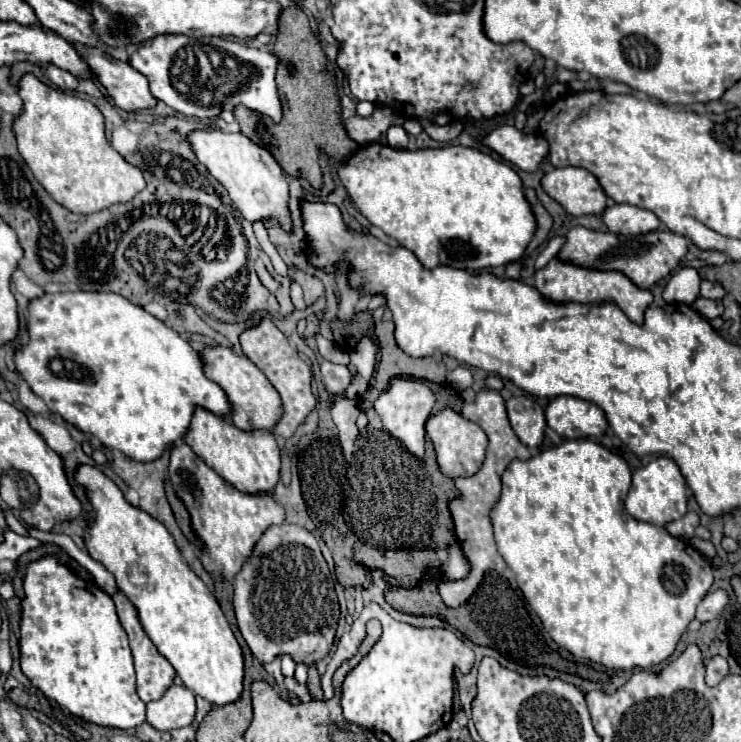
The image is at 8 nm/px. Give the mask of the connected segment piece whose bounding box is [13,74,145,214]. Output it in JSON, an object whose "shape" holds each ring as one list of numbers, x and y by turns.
{"shape":[[23,74,17,86,17,94,23,100,23,110,13,122,13,132,17,138,17,148,39,184,51,194,55,202,65,206,67,210,75,214,91,214,99,212,115,202,127,202,131,200,137,192,145,188,145,180,139,168,127,164,117,150,111,148,111,144,105,138,105,128,103,128,103,114,99,108,85,100,77,98,73,94,65,94,61,90,49,88,43,84,35,74]]}

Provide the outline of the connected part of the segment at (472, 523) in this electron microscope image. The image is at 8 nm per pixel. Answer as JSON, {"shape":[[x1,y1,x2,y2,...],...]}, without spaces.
{"shape":[[481,392,481,394,475,396,473,402,463,406,461,414,465,418,471,418,473,422,477,422,485,430,489,442,483,466,479,468,479,472,475,476,455,480,461,496,455,498,453,502,449,502,449,510,453,514,453,524,455,524,455,536,461,542,463,554,465,554,465,558,469,562,469,568,471,568,469,576,463,578,463,580,441,580,437,584,441,600,447,606,451,606,451,608,463,604,475,592,475,588,479,586,479,582,483,580,483,574,487,570,497,570,499,574,503,574,507,570,505,560,499,556,497,548,495,548,495,538,493,538,493,526,491,526,491,520,489,520,489,510,495,504,495,500,499,498,501,474,503,474,505,466,513,458,519,458,519,460,531,458,529,448,515,436,515,432,513,432,513,428,511,428,511,424,507,420,505,400,501,398,501,394,495,394,495,392,493,394,485,394,485,392]]}

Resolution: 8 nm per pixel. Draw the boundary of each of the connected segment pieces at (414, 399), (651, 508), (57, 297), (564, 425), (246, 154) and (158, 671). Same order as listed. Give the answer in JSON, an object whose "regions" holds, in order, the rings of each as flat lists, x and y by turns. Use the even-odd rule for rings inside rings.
{"regions":[[[393,378,389,382,389,388,381,392,381,396,375,400,375,410,381,416,385,430,393,438,397,438,411,454,415,454,417,458,423,458,426,449,425,425,431,416,435,402,435,395,423,382,411,380,411,378]],[[659,456,651,460,647,466,639,468,633,474,633,484,625,498,625,510,635,520,649,522,653,526,665,526,667,522,683,518,687,512,687,486,675,460,667,456]],[[47,292,33,298,27,310,29,342,13,356,17,372,31,390,45,400,53,414,61,414,65,422,77,426,85,434,93,434,105,446,117,448,133,460,155,460,167,446,175,444,175,440,185,434,195,406,203,406,219,416,229,412,225,392,205,378,199,354,187,340,127,298,113,292],[53,358,71,360,75,364,69,364,67,376,57,376,49,368]],[[561,396,553,398,545,410,549,428,563,438,591,438,601,436,607,430,607,418,593,402]],[[193,130,189,132,189,144,195,152,197,160,207,166,209,174,223,184,229,192,233,204,239,208,245,220,263,220,267,216,275,216,285,230,291,230,289,222,289,186,283,178,281,166,275,162,269,150,257,146,241,132,225,132,225,130]],[[115,592,111,598,113,598,113,602,115,602,119,622,121,622,121,626,125,628,125,632,127,632,127,636,129,636,129,646,131,646,133,660,135,660,135,674,137,674,137,692,139,692,139,698,141,698,143,702,157,700,157,698,163,696,163,692,173,684,175,670,173,670,173,666,157,652,157,648,151,644,149,636,143,632,143,628,141,628,141,624,139,624,139,618,137,618,137,612,135,612,135,608,131,608,131,602,129,602,121,592]]]}

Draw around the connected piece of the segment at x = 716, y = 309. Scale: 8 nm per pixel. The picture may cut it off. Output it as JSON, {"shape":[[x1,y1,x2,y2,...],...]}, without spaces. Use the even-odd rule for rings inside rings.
{"shape":[[697,298,697,300,693,302,693,308,695,308,701,316,705,316,707,320,717,318,717,316,721,316,721,312,723,312,721,300,709,300,709,298]]}

